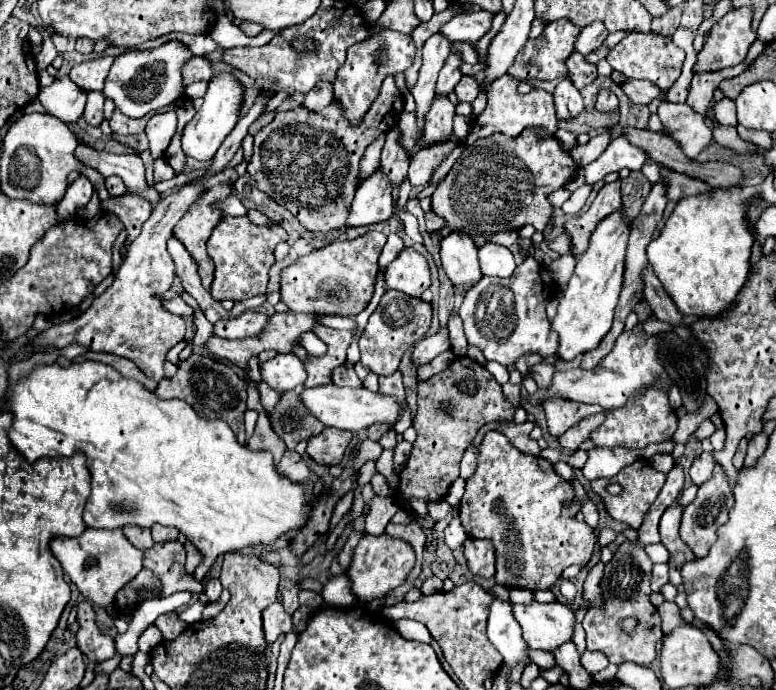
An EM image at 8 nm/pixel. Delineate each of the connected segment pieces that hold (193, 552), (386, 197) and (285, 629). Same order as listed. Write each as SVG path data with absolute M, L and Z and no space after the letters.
M189 541L185 543L185 549L187 549L187 563L185 563L185 569L187 569L187 573L193 573L195 567L201 563L201 553L197 553L197 547L191 545Z
M375 169L371 177L361 181L357 189L347 225L359 227L359 225L371 225L389 219L393 215L391 191L393 189L389 181L385 181L385 173L381 173L381 169Z
M275 601L263 611L263 631L267 647L271 647L279 635L293 631L293 619L289 613L285 613L279 601Z

